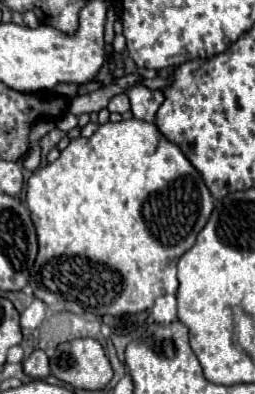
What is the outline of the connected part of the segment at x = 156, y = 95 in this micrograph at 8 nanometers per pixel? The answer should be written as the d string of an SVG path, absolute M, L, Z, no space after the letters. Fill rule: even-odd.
M141 84L127 88L127 96L131 100L133 116L143 120L143 122L153 122L155 112L163 104L163 92L161 90L149 90Z

